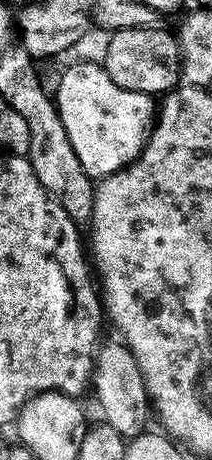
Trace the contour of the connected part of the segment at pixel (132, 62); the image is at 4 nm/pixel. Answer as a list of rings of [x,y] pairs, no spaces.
[[[160,25],[155,28],[127,28],[112,31],[107,58],[103,63],[107,76],[131,92],[164,96],[176,90],[183,78],[181,68],[181,43]]]

